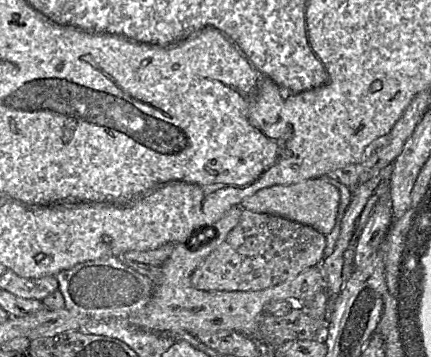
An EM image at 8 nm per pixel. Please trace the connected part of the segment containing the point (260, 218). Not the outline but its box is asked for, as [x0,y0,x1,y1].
[191,210,326,291]

